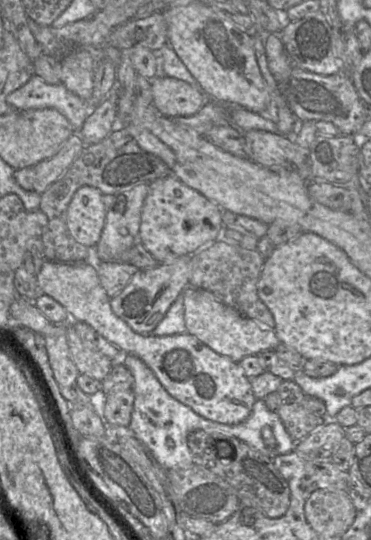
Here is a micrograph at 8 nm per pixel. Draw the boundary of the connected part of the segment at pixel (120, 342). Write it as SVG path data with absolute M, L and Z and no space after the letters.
M46 261L36 275L42 292L62 304L75 322L85 322L123 352L143 360L167 392L195 413L208 420L236 425L253 410L256 397L250 379L238 362L223 356L189 333L169 336L141 335L119 318L110 305L97 268L90 262Z

